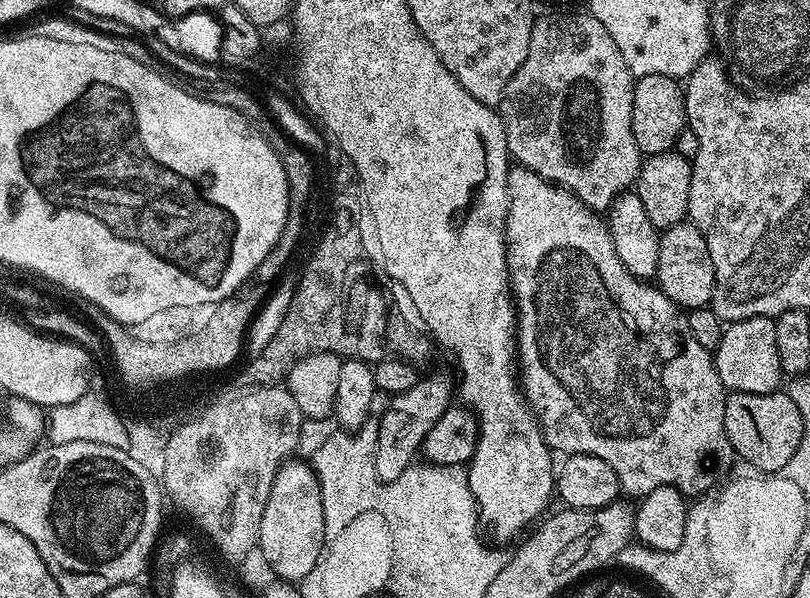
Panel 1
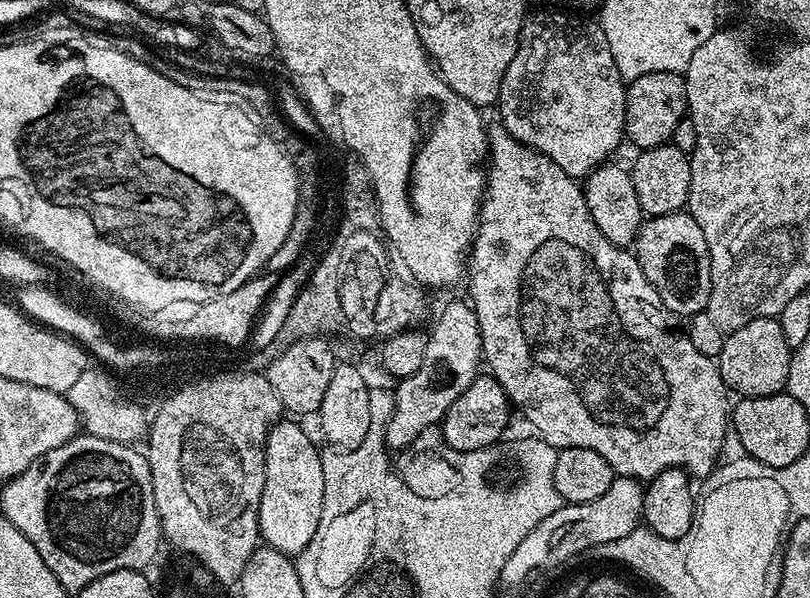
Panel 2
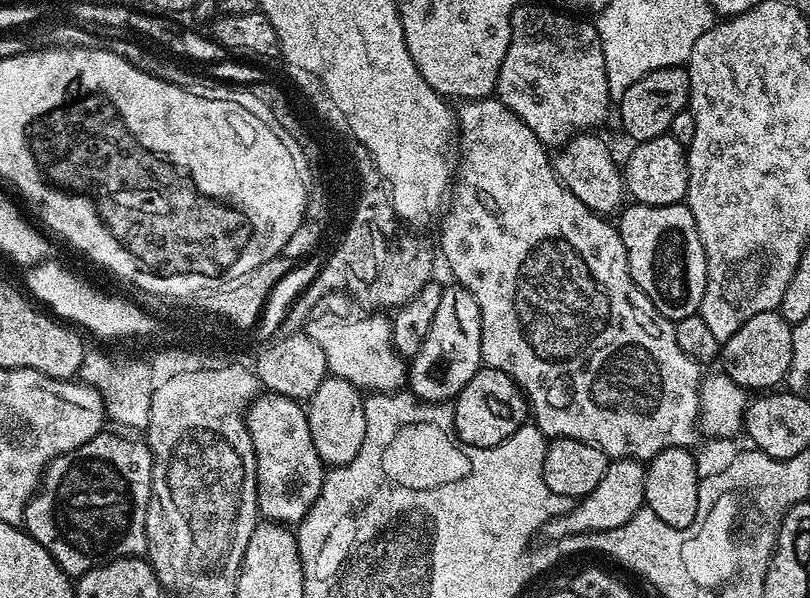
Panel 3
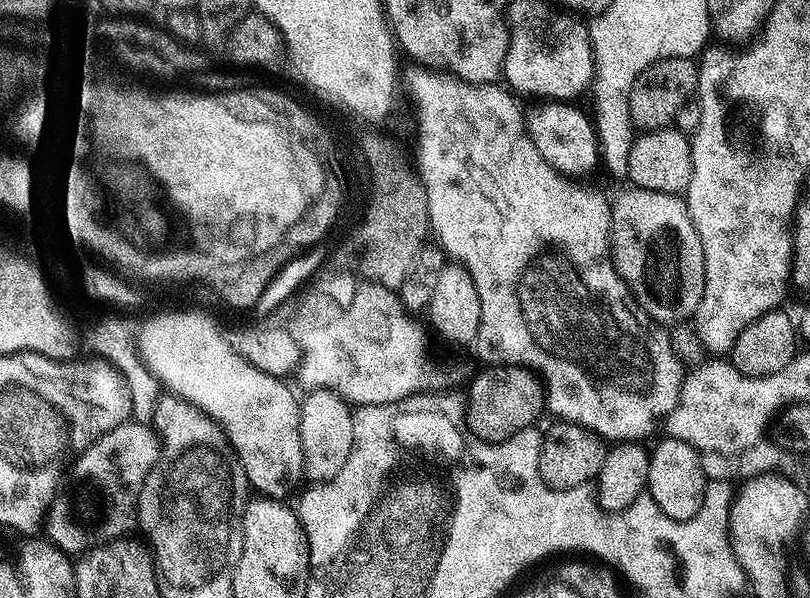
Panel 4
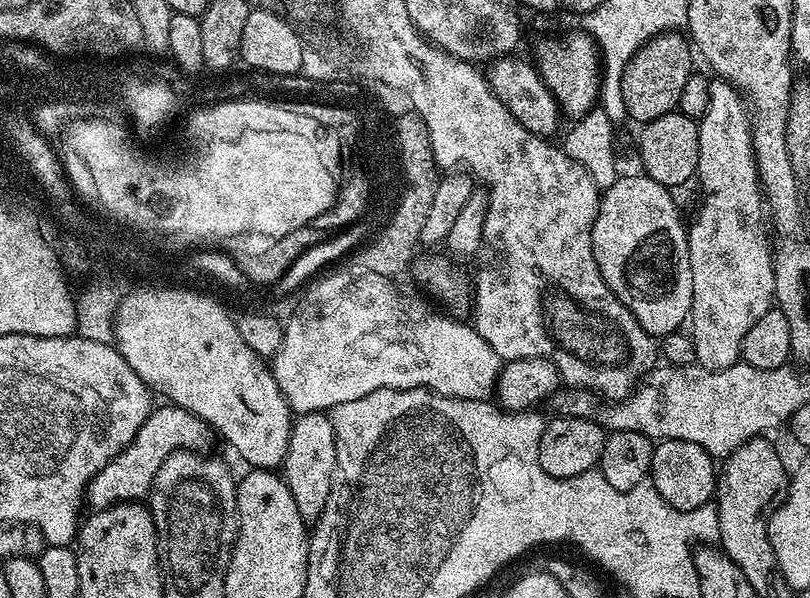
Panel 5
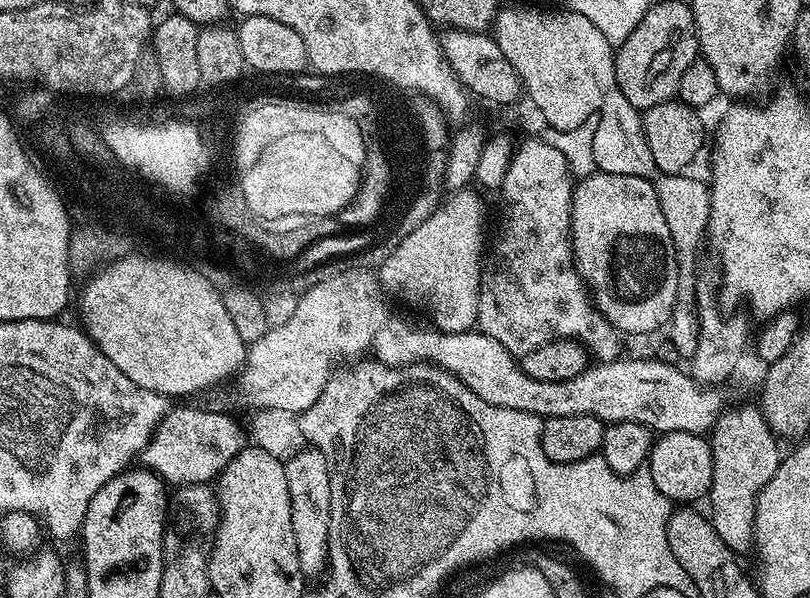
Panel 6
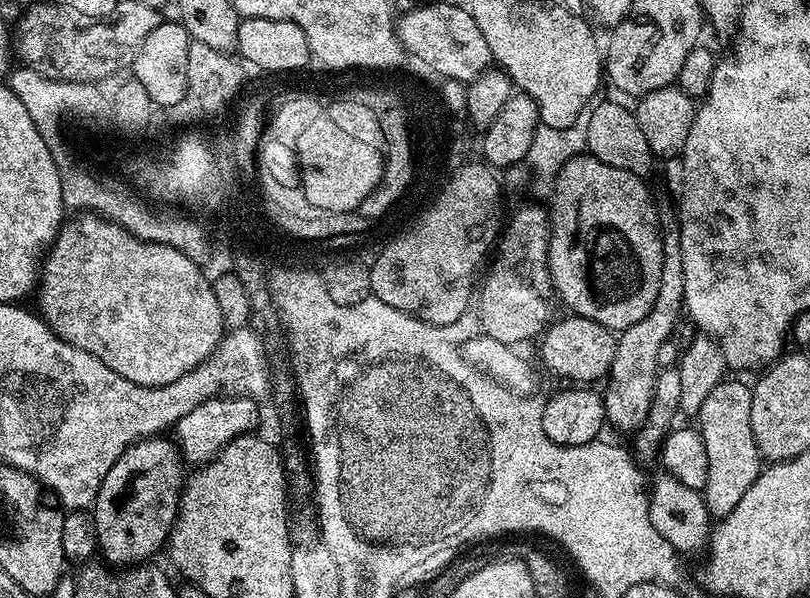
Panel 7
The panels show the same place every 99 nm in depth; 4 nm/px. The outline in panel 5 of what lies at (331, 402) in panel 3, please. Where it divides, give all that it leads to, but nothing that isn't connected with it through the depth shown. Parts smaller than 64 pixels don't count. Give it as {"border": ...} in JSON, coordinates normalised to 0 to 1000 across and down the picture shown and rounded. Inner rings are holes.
{"border":[[[377,689],[364,697],[360,724],[356,734],[356,756],[351,763],[348,794],[356,808],[358,826],[363,826],[363,839],[368,844],[368,860],[373,860],[377,873],[394,870],[410,824],[410,799],[415,794],[415,727],[409,694],[399,689]]]}

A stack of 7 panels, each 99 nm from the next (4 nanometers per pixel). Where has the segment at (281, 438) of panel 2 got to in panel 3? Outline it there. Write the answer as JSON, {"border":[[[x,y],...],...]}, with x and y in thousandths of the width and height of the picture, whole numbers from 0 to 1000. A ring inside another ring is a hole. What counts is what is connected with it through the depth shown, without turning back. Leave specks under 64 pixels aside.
{"border":[[[322,659],[306,677],[306,724],[316,754],[316,848],[327,871],[369,878],[400,811],[402,778],[383,732],[379,687],[356,662]]]}

